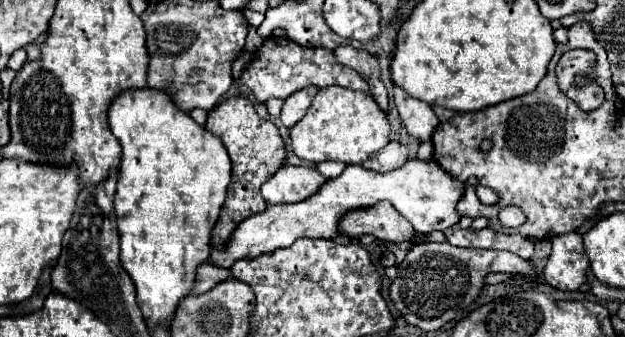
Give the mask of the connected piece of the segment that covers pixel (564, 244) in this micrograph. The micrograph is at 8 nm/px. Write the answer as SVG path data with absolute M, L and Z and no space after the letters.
M578 231L562 237L552 237L552 253L542 271L548 285L562 291L576 291L588 281L590 261L584 253L582 235Z

